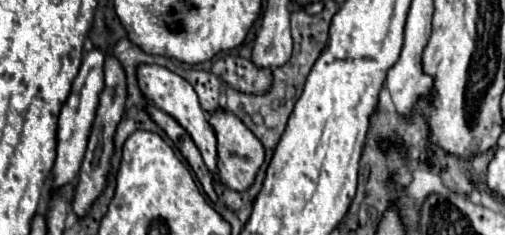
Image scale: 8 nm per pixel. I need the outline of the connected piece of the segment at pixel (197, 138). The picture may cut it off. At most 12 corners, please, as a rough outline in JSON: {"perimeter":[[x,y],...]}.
{"perimeter":[[158,64],[138,68],[142,92],[186,128],[220,182],[216,134],[194,88]]}

